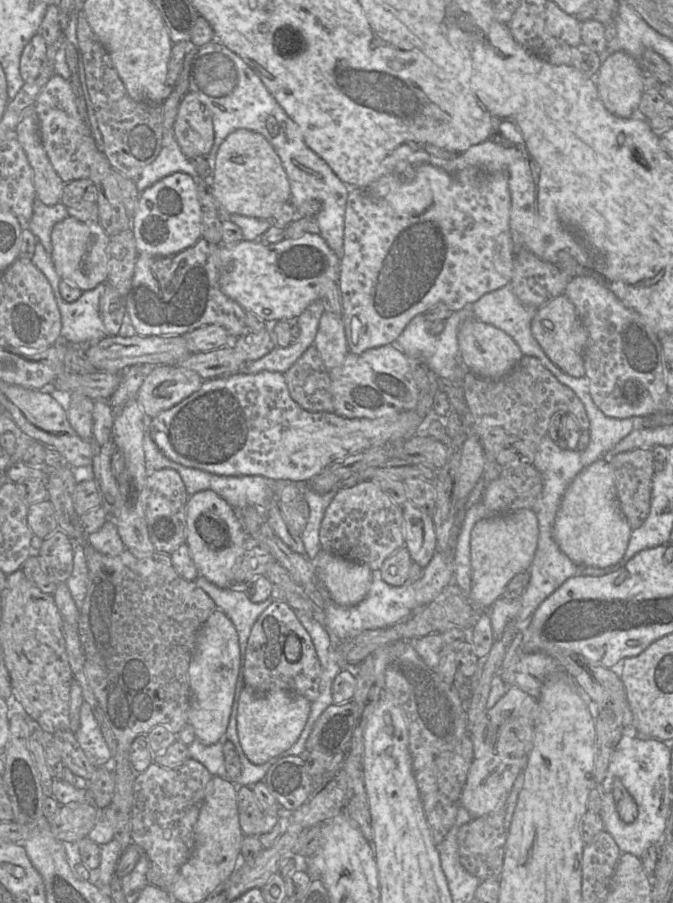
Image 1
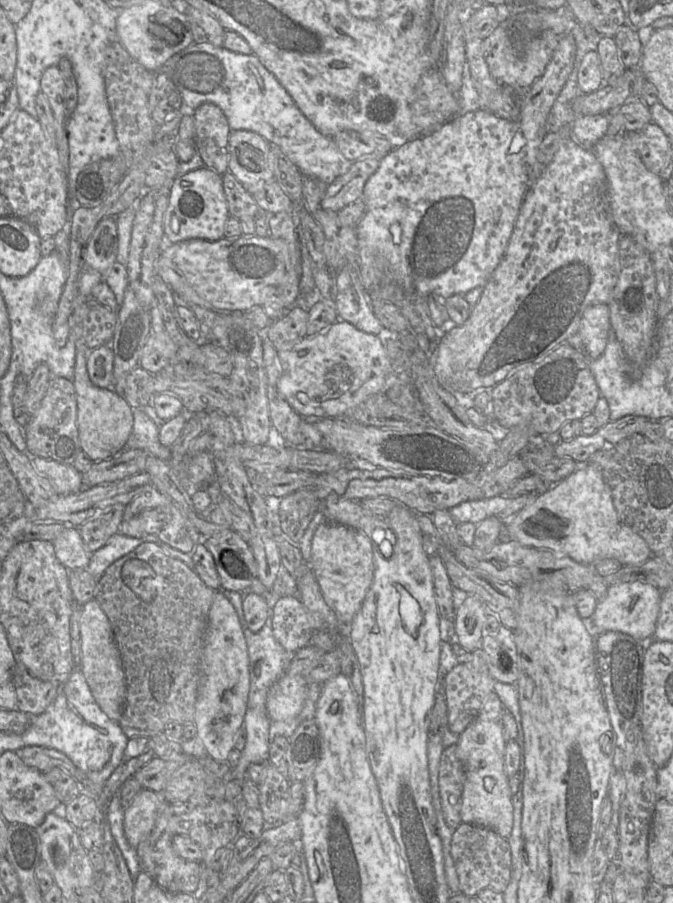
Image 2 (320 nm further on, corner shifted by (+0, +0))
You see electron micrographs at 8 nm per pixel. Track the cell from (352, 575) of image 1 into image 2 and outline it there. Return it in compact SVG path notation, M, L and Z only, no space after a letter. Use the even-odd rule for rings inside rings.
M325 521L314 533L309 565L325 602L344 625L351 624L372 584L373 556L372 541L362 532L348 526Z

